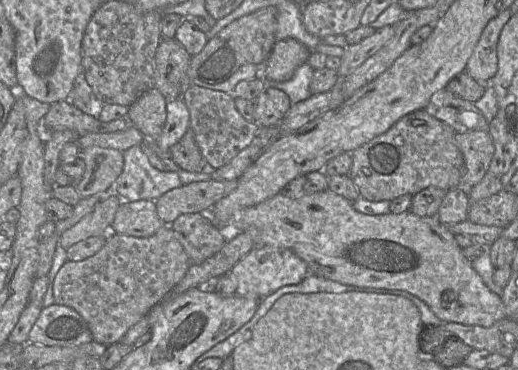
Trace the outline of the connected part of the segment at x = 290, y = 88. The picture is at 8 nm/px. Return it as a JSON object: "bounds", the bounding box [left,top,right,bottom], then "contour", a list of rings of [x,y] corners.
{"bounds":[256,62,314,103],"contour":[[[265,62],[259,64],[256,77],[262,80],[265,86],[272,86],[284,91],[290,98],[291,103],[303,101],[311,96],[310,83],[314,69],[308,62],[300,65],[293,76],[286,81],[270,81],[265,78]]]}

